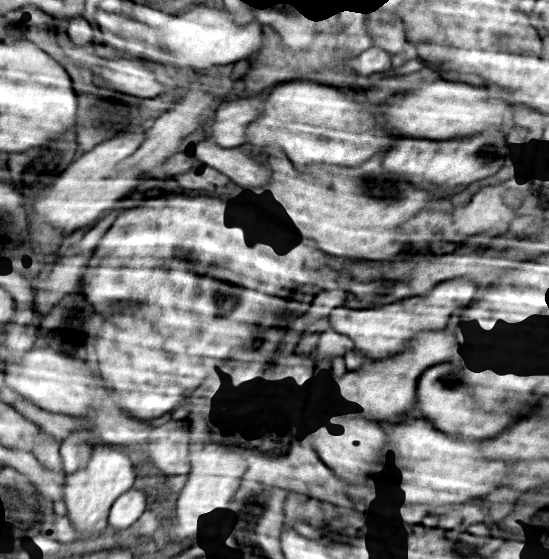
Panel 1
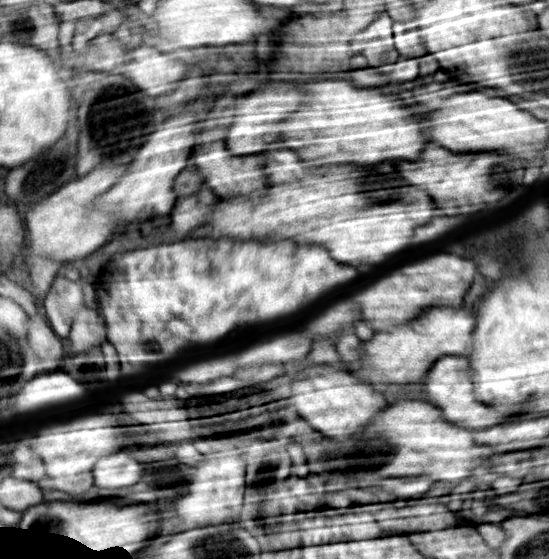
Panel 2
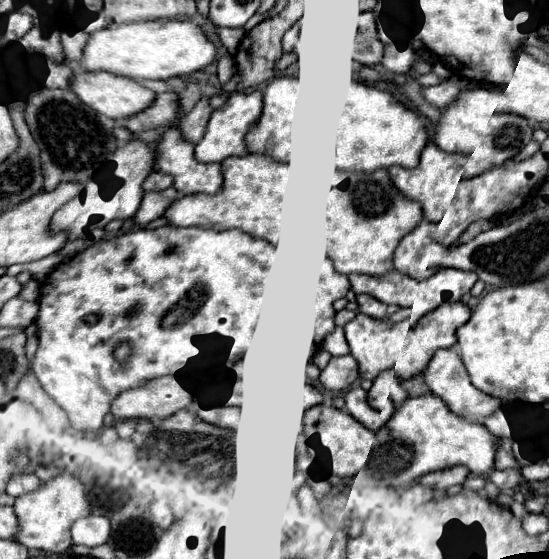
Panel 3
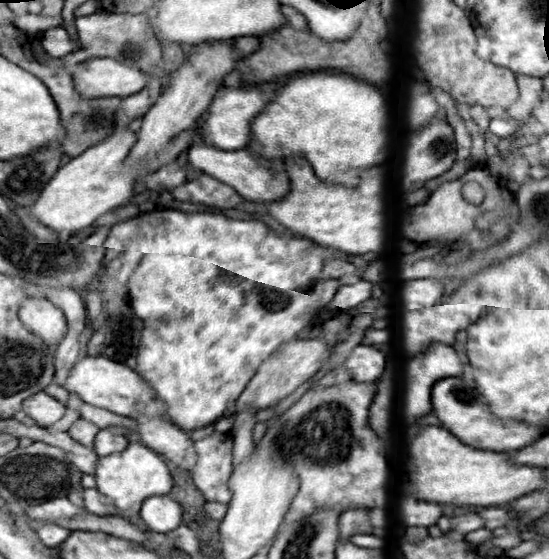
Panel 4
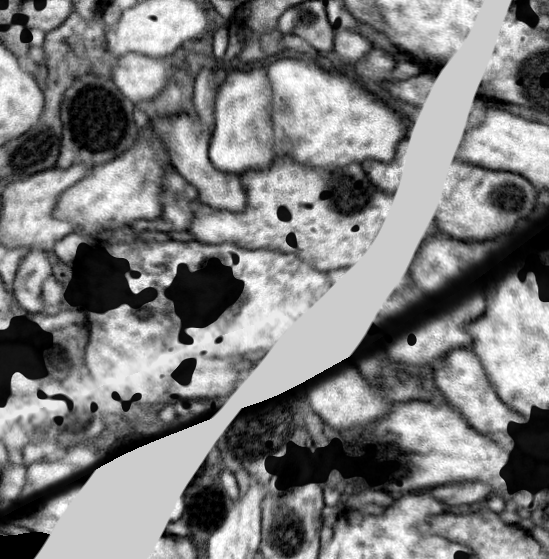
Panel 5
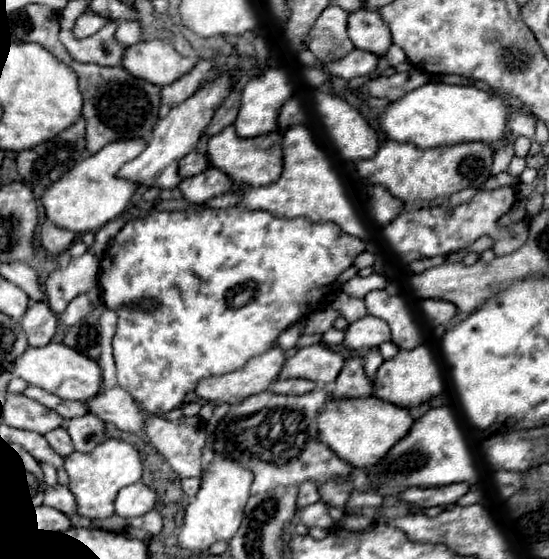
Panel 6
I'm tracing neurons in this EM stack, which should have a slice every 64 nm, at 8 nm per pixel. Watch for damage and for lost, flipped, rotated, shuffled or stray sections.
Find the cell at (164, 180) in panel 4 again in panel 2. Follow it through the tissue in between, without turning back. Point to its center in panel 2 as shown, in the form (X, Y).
(189, 180)

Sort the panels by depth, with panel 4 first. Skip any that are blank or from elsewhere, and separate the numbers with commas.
4, 1, 6, 2, 3, 5

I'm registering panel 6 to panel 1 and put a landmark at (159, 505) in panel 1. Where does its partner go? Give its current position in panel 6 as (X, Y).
(169, 506)

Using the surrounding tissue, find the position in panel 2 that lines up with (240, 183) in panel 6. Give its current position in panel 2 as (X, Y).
(232, 206)

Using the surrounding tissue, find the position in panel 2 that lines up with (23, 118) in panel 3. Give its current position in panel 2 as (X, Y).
(77, 105)

